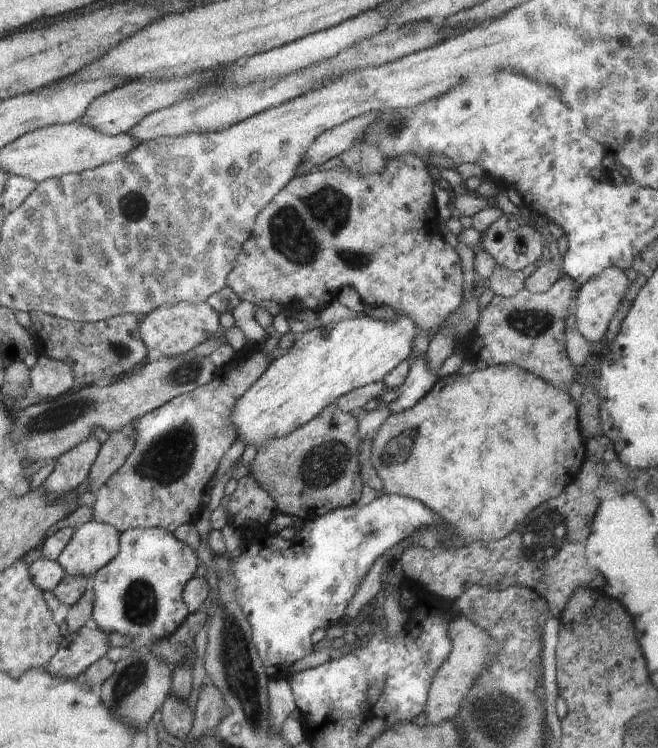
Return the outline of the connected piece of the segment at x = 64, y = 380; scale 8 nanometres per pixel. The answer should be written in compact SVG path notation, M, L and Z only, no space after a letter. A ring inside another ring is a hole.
M42 357L32 369L32 387L42 399L58 398L77 386L74 368L64 360Z

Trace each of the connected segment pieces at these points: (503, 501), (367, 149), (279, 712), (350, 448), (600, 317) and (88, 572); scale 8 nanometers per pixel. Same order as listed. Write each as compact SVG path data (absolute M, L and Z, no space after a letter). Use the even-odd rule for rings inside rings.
M503 364L500 366L491 366L483 371L475 370L468 374L454 373L453 375L440 376L440 380L434 384L432 390L423 396L414 406L402 410L402 412L392 413L380 426L378 434L372 439L372 448L368 453L368 458L374 466L380 480L382 480L382 492L391 495L408 496L424 502L424 506L432 506L440 518L444 518L444 526L438 528L428 528L428 532L439 541L442 546L444 542L450 542L456 534L464 538L468 545L474 542L492 542L504 538L527 518L528 514L538 506L551 498L558 498L564 492L564 489L579 476L579 470L583 466L586 456L587 446L584 446L584 438L578 430L578 416L576 416L576 402L564 388L556 388L546 384L539 375L532 374L518 365Z
M368 142L353 144L348 150L342 152L338 158L342 160L345 168L356 170L365 175L368 173L380 174L386 168L386 159L374 144Z
M270 679L267 685L272 724L281 732L281 725L297 708L291 686L282 679Z
M333 403L307 425L300 426L284 438L268 441L268 446L257 448L249 472L279 504L280 512L311 521L359 502L362 496L360 478L360 440L358 418L345 413ZM314 450L314 466L302 466L308 460L308 452Z
M616 267L607 269L598 278L592 278L584 286L579 286L574 312L576 328L589 343L604 338L608 322L616 312L626 288L628 278Z
M94 520L84 523L60 556L60 565L69 575L94 578L100 569L119 556L120 538L120 530L114 525Z

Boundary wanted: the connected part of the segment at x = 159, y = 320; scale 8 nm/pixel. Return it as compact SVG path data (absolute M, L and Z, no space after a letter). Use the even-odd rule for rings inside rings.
M180 302L176 306L160 307L153 310L152 314L144 315L142 326L143 342L147 344L148 350L160 350L164 357L183 357L196 342L202 342L208 334L216 334L220 337L225 330L220 328L218 314L207 303Z

